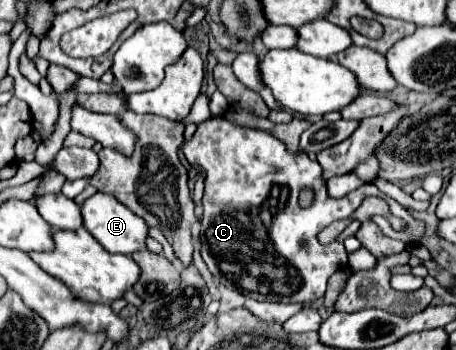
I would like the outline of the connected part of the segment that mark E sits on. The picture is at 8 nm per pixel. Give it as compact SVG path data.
M95 193L89 197L83 207L83 225L85 229L111 253L121 253L121 255L133 255L135 251L147 249L145 241L149 237L149 227L139 215L135 215L127 205L119 203L115 197L105 195L105 193Z

